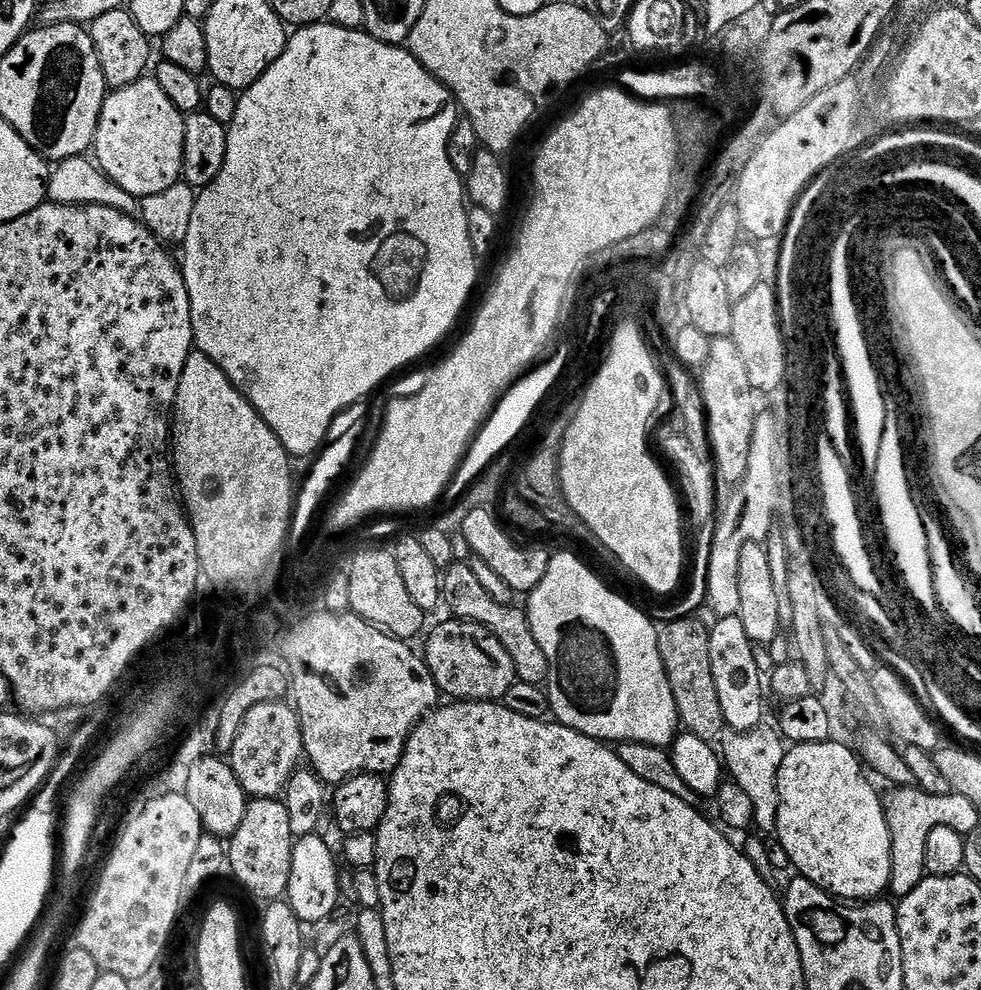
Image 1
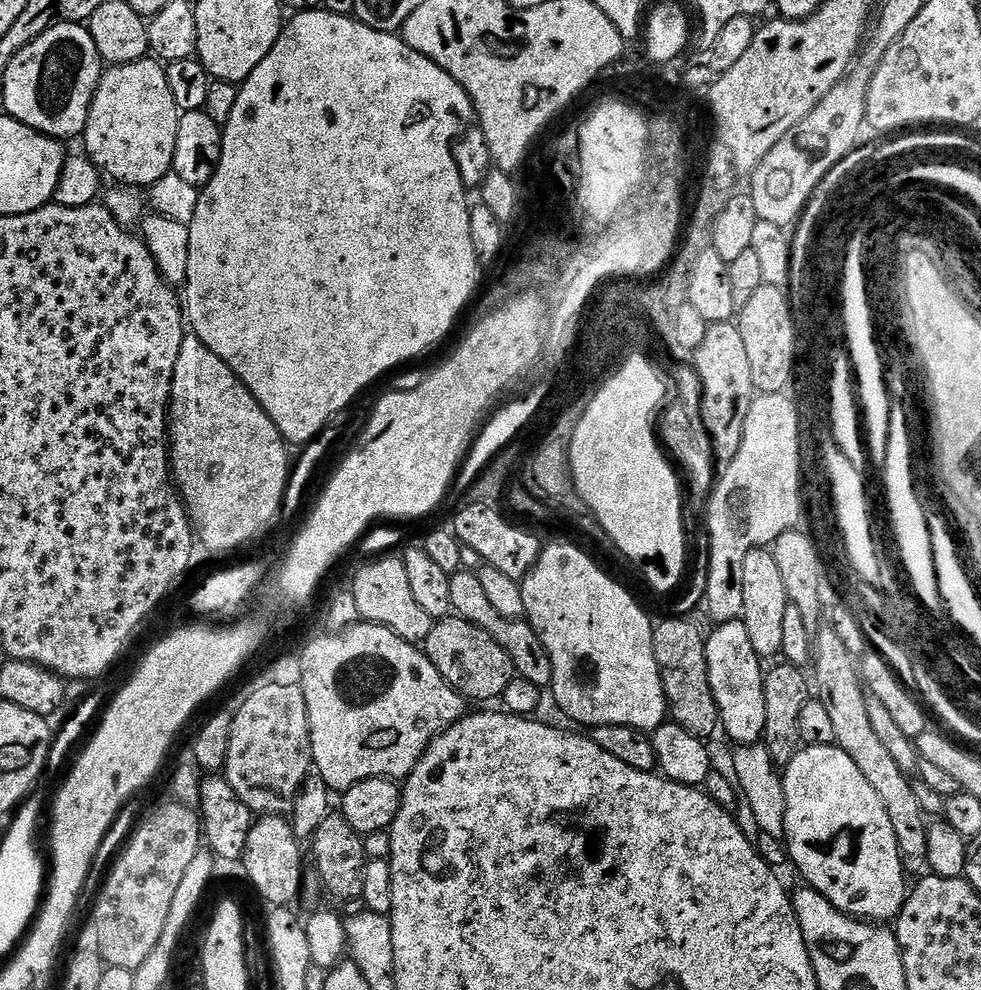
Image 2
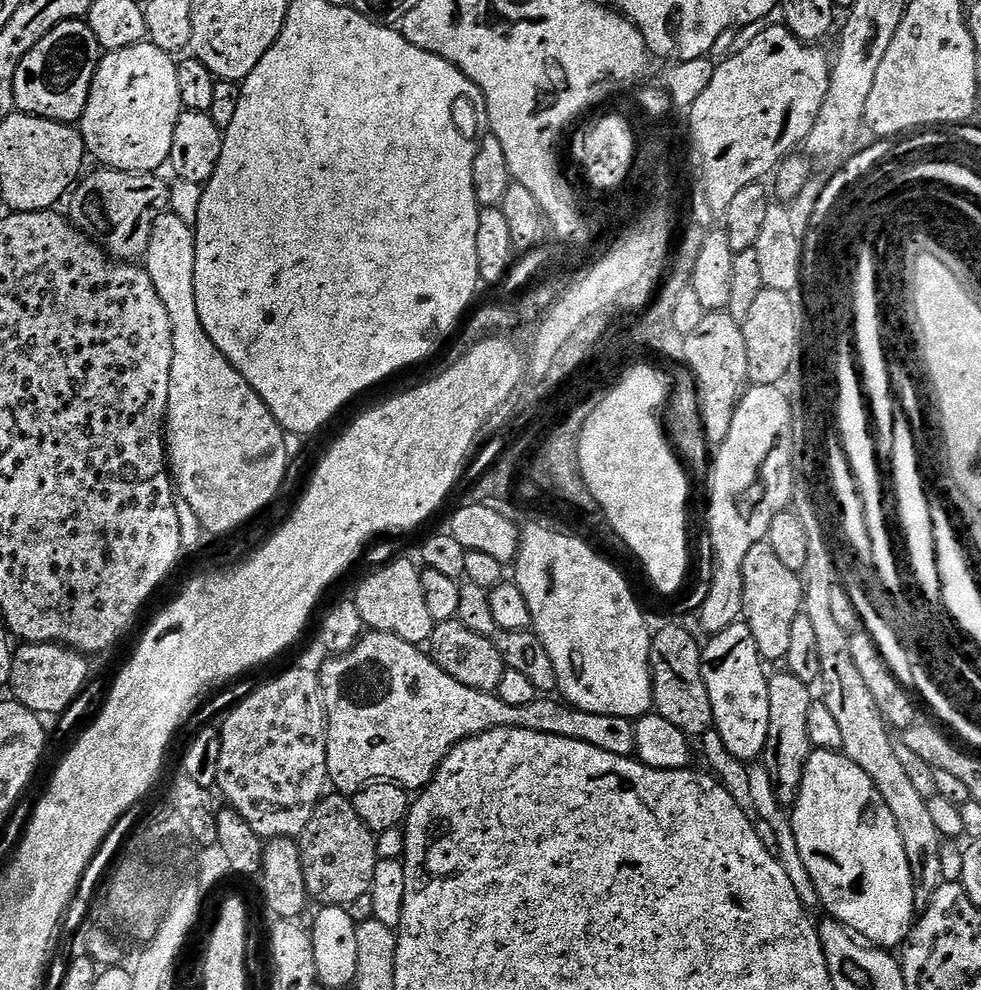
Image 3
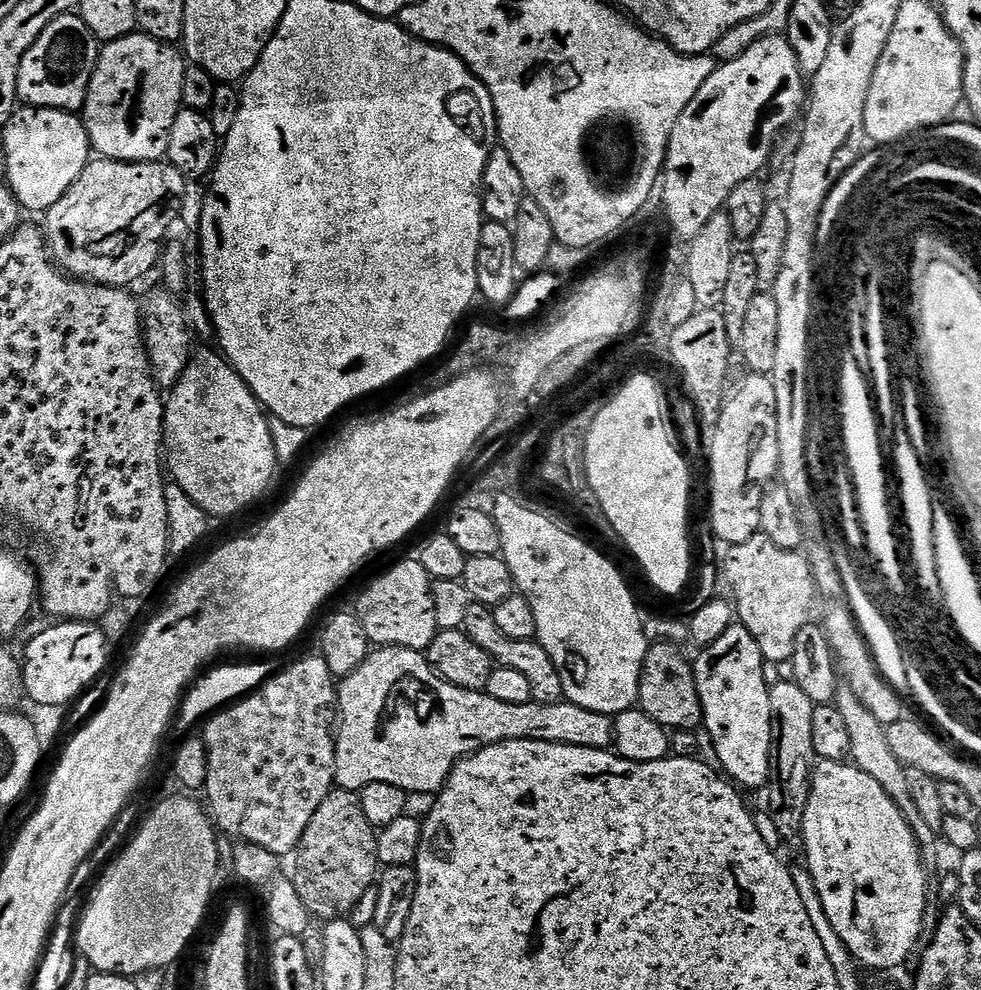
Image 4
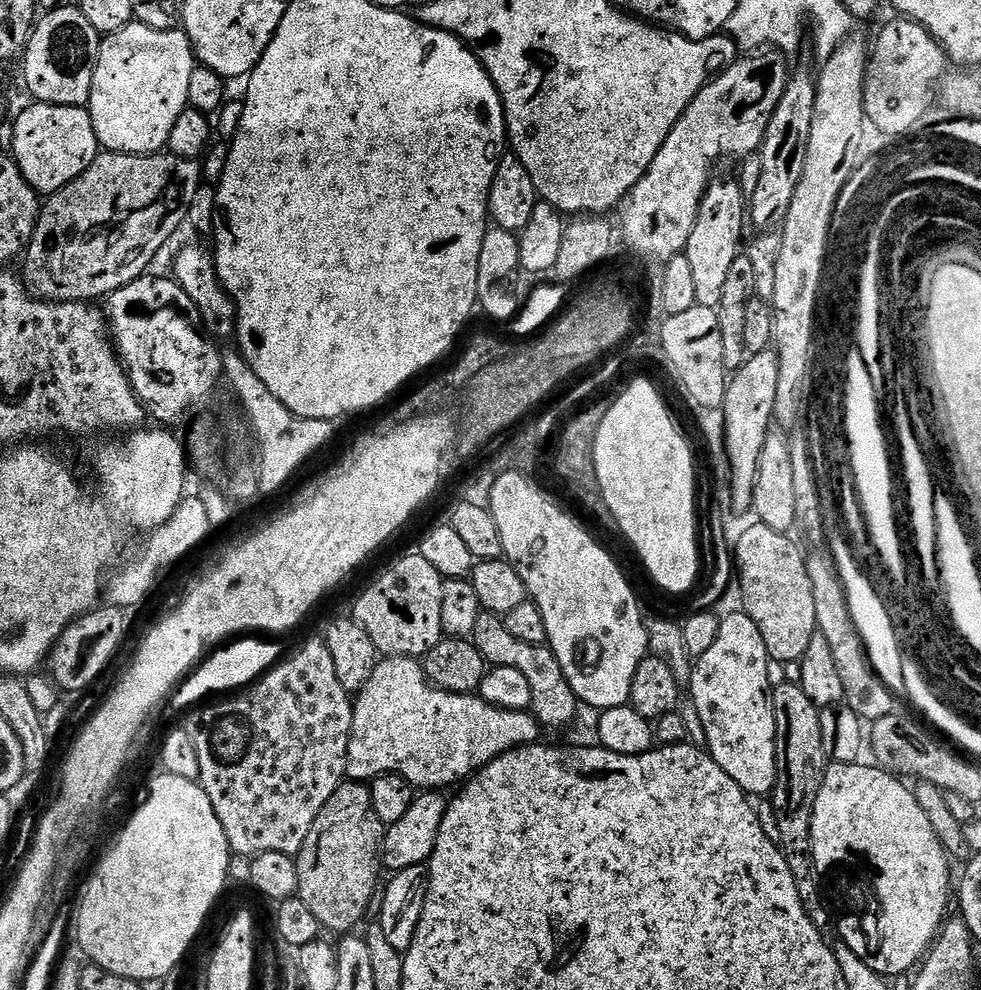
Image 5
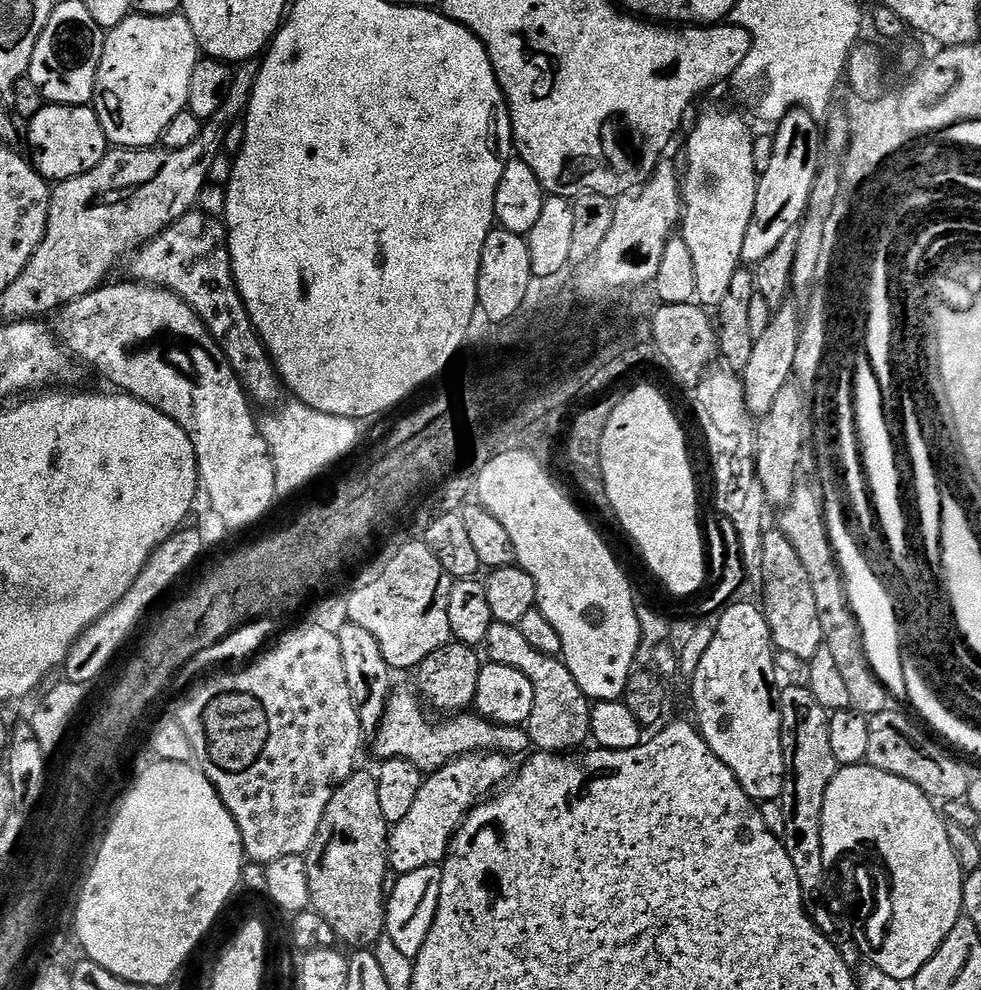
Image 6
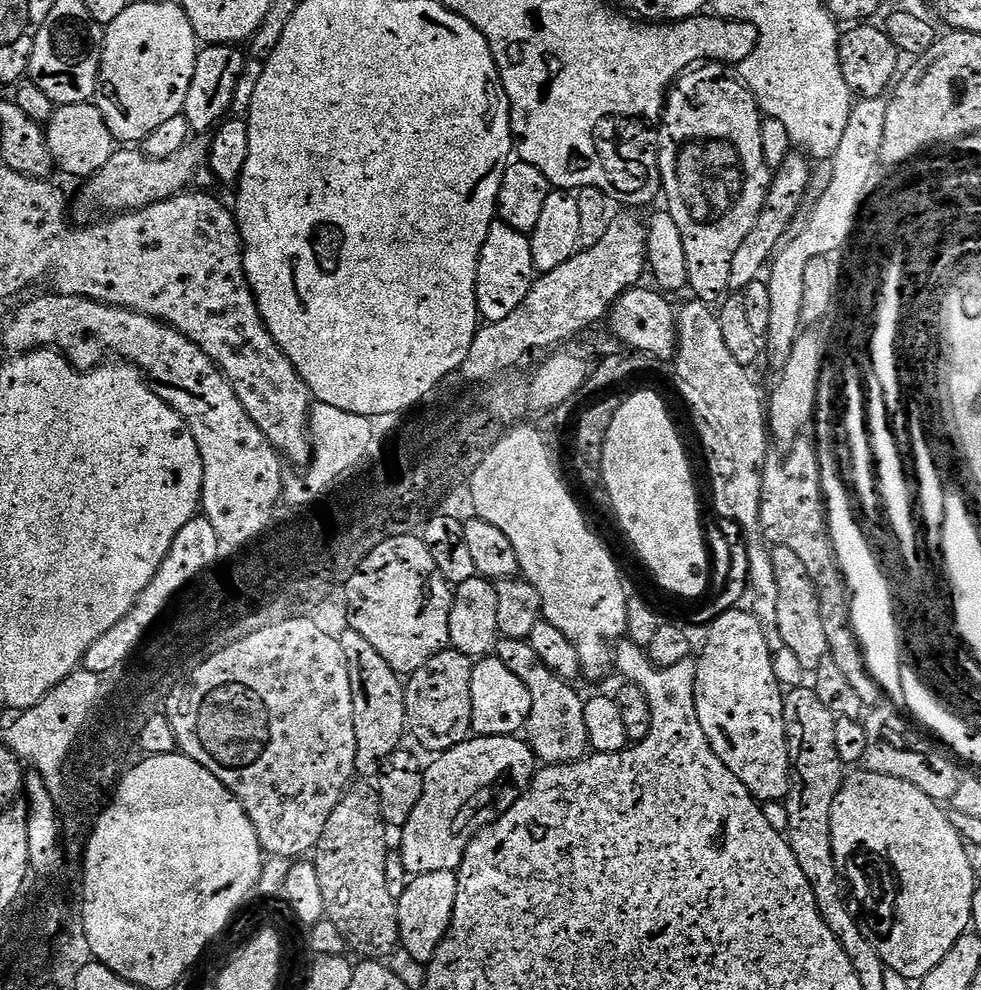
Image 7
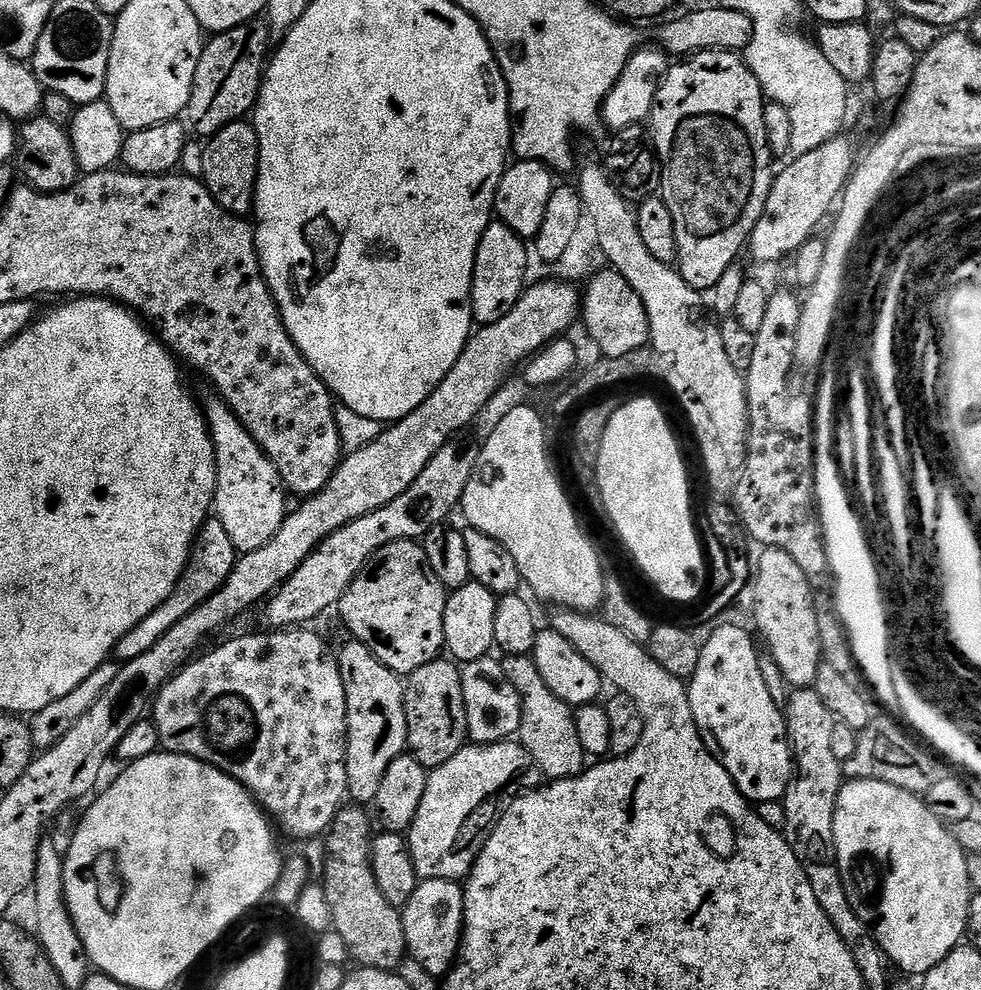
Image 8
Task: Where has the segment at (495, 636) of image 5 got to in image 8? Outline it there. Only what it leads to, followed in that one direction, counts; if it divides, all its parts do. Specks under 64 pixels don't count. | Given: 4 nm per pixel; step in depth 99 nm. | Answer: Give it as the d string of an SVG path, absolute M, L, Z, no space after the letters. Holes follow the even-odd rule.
M505 655L502 663L506 670L506 678L510 678L510 686L518 690L522 702L522 722L518 733L518 743L534 758L541 777L549 781L565 780L578 776L586 767L586 757L582 750L582 742L578 738L578 726L574 726L576 713L573 705L562 702L550 686L546 686L542 674L538 674L538 666L531 655Z

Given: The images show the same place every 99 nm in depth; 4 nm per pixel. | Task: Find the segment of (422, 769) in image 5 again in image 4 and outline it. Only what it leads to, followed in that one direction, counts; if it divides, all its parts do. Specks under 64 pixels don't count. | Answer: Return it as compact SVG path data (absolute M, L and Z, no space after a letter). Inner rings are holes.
M380 646L369 651L368 657L349 676L343 677L338 684L338 731L336 732L336 784L348 792L359 792L360 789L370 786L374 782L390 782L390 786L398 786L409 794L415 792L439 793L448 776L454 770L460 760L473 756L478 750L486 746L494 746L498 742L507 740L537 740L538 742L558 742L566 746L582 746L594 750L608 750L616 743L616 721L606 714L598 714L594 710L586 710L586 706L561 702L559 704L543 704L537 700L530 702L498 702L498 698L491 696L487 690L475 692L454 686L437 676L432 664L424 652L415 652L413 648L394 648L391 646Z

